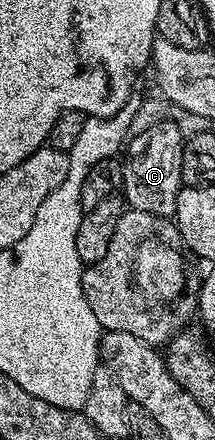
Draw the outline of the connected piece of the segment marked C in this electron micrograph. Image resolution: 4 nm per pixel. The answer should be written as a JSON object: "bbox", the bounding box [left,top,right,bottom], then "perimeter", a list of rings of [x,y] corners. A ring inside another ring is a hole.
{"bbox":[121,122,184,217],"perimeter":[[[175,122],[155,124],[149,130],[130,137],[131,157],[123,160],[121,189],[128,209],[154,216],[174,217],[177,194],[179,189],[184,187],[181,170],[184,143],[184,129]]]}

